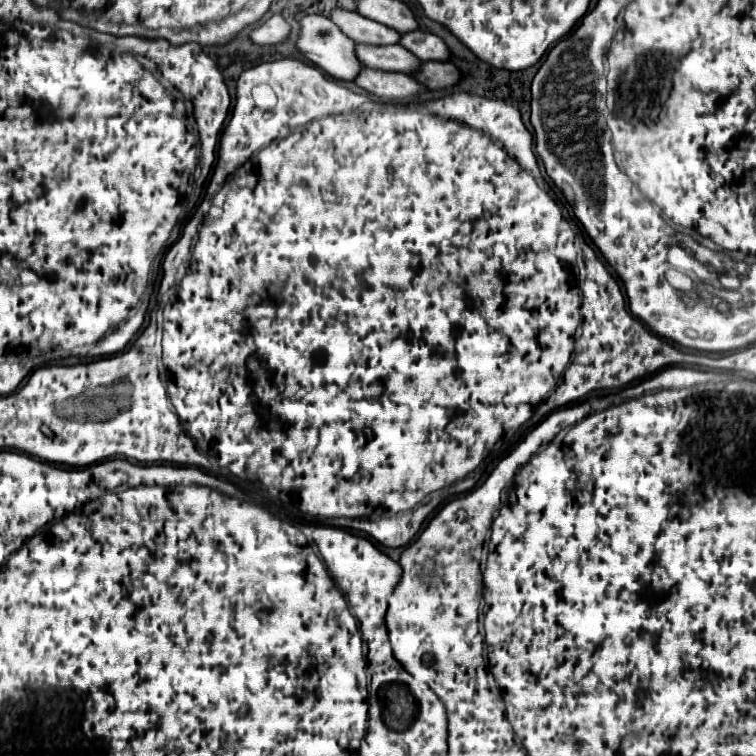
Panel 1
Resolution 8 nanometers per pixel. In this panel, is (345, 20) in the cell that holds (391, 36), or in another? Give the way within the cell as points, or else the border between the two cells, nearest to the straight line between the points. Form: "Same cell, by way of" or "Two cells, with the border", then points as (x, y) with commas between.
Same cell, by way of (369, 26)

